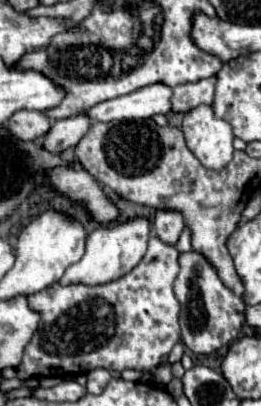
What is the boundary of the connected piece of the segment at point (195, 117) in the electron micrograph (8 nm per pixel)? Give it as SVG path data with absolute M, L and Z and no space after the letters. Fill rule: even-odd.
M200 104L184 114L182 132L190 152L212 170L220 170L232 160L232 126L226 120L214 116L212 106Z

